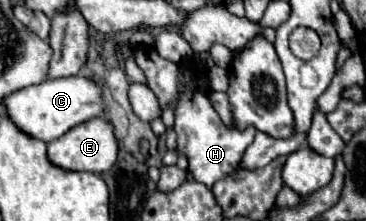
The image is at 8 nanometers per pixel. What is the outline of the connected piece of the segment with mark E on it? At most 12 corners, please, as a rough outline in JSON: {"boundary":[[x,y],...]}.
{"boundary":[[91,118],[47,144],[53,166],[101,174],[117,160],[113,126]]}

